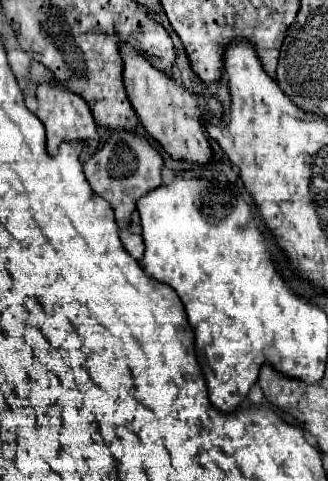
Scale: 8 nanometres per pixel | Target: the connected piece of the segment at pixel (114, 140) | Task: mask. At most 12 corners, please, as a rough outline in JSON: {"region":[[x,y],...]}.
{"region":[[114,131],[80,161],[120,229],[162,185],[162,157],[140,135]]}

